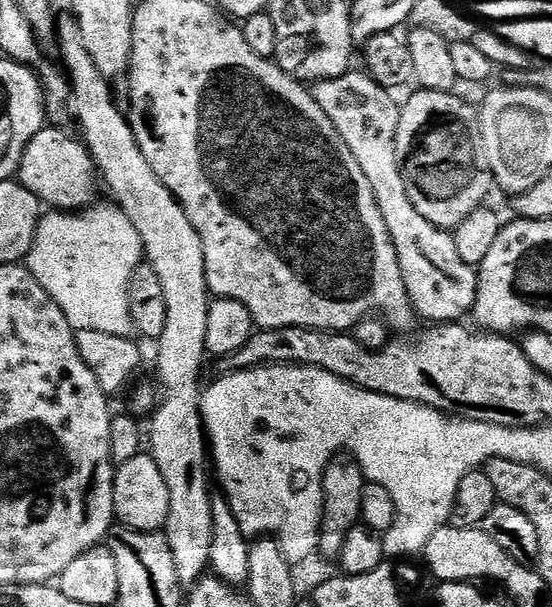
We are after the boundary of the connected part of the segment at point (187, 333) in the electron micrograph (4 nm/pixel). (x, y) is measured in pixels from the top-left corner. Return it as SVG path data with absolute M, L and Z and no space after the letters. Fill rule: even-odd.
M65 16L59 17L56 22L56 43L62 49L62 62L66 65L64 74L70 84L70 101L68 103L69 109L72 111L72 118L78 121L80 137L82 143L86 146L87 152L92 156L94 161L95 171L100 175L104 186L110 189L109 197L112 199L113 205L119 206L124 212L124 216L128 216L128 220L132 222L132 228L136 228L136 232L140 234L142 241L142 252L145 261L149 262L152 268L156 268L156 276L160 276L160 288L163 289L164 304L166 305L168 318L164 320L164 332L160 332L160 336L156 340L158 346L158 355L154 358L154 370L158 373L158 382L156 381L156 390L160 397L157 399L153 414L149 415L148 422L150 422L150 430L148 426L148 452L152 456L152 460L156 460L156 468L160 468L160 473L164 476L164 484L168 487L168 520L164 527L164 533L168 540L168 548L172 548L172 560L176 564L176 576L180 579L183 587L193 587L194 583L203 577L204 572L209 571L210 561L208 560L209 547L212 545L212 510L210 508L210 500L212 491L210 491L210 480L206 476L206 466L208 470L208 439L205 429L202 424L202 400L200 397L200 385L198 381L202 378L202 361L208 358L206 353L206 345L204 344L204 328L208 326L208 308L212 301L212 295L206 288L206 265L204 264L204 244L200 240L200 236L196 232L196 228L192 228L192 220L188 220L188 216L184 212L184 208L179 204L178 199L175 198L172 191L167 188L160 180L160 176L156 176L156 172L152 172L152 164L148 164L148 160L144 160L144 152L140 152L140 144L136 144L136 136L130 128L130 123L127 117L118 111L114 104L113 92L110 91L111 83L103 77L102 73L96 64L92 64L92 58L88 56L88 50L84 48L84 44L80 40L80 28L74 23L73 17Z

